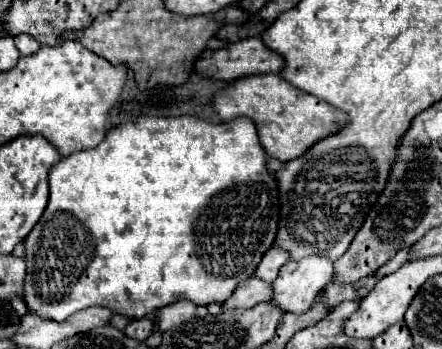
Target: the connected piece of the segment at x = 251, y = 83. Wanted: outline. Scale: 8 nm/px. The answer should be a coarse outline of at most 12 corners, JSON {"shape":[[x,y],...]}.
{"shape":[[280,75],[216,93],[222,121],[256,123],[268,157],[302,157],[348,123]]}

